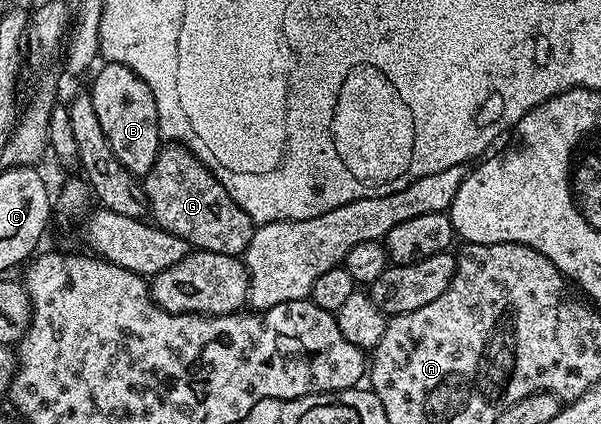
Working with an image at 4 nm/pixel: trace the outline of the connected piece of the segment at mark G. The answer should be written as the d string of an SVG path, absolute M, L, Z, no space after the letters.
M168 144L154 160L154 168L143 175L144 195L148 197L150 218L174 236L182 236L195 249L243 255L250 244L254 223L222 188L220 181L204 167L184 144Z

